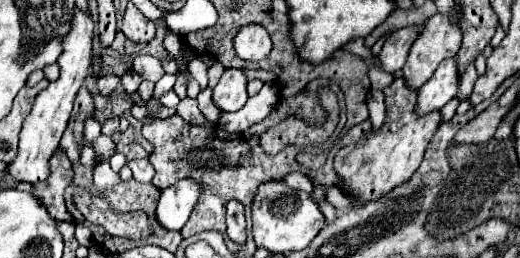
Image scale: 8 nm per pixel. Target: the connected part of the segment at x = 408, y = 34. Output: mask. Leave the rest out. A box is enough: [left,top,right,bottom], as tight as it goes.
[378,27,416,73]

